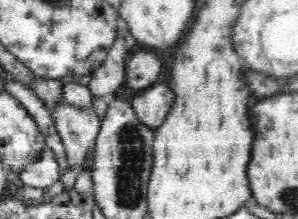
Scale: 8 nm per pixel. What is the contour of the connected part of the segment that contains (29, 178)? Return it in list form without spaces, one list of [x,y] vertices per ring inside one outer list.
[[[45,146],[34,164],[24,168],[19,176],[25,186],[48,188],[60,178],[60,161],[53,148]]]

